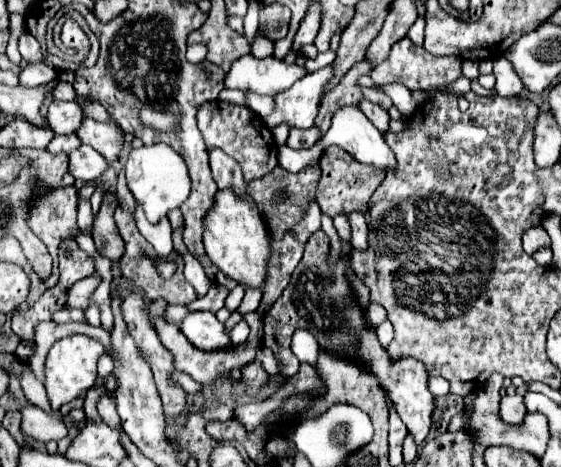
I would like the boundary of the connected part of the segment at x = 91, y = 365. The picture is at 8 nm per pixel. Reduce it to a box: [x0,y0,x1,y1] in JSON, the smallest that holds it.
[46,334,106,410]

